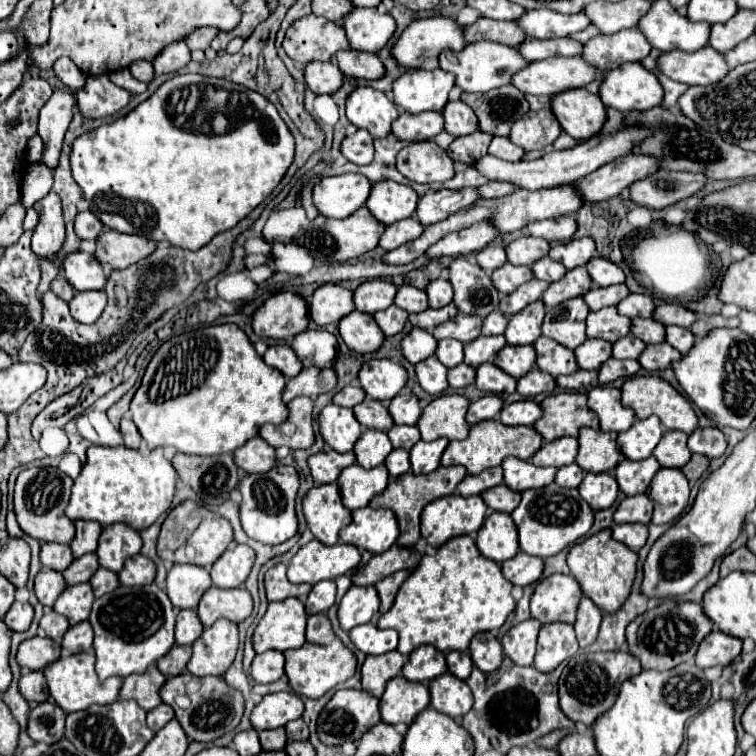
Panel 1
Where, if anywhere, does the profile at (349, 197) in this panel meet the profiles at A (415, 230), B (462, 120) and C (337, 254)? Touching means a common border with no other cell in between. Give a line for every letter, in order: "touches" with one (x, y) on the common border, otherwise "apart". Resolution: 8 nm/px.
A: apart
B: apart
C: touches (341, 218)

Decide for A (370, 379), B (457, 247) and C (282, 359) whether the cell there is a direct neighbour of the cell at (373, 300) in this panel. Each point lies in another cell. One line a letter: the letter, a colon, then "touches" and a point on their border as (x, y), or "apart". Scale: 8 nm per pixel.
A: apart
B: apart
C: apart

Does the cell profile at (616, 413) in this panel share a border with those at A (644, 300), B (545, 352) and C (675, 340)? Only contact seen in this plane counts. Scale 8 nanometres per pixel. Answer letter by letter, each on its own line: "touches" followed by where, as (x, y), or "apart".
A: apart
B: apart
C: apart

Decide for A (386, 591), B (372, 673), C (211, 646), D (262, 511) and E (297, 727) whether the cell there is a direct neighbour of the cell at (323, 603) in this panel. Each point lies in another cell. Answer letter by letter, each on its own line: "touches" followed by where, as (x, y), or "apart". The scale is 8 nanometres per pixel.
A: apart
B: apart
C: apart
D: apart
E: apart

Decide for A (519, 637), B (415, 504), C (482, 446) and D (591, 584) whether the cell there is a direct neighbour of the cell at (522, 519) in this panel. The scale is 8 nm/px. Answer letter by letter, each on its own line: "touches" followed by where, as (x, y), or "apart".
A: apart
B: apart
C: apart
D: touches (579, 539)

